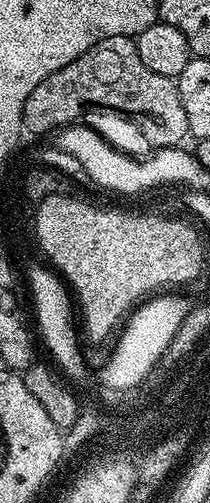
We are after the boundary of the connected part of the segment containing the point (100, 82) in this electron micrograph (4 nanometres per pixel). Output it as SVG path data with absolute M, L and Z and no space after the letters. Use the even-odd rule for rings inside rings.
M114 35L110 39L102 39L90 51L78 55L74 63L66 63L54 75L42 79L34 91L26 99L22 110L22 125L25 130L33 129L36 133L48 133L59 131L65 126L72 125L72 117L80 113L80 105L88 105L88 101L100 101L100 105L116 105L117 111L122 111L124 116L136 120L140 129L152 137L154 150L179 146L183 137L189 136L188 124L186 123L186 110L182 107L182 99L178 95L178 87L175 80L166 75L154 75L146 63L138 55L138 47L135 40L122 35Z

